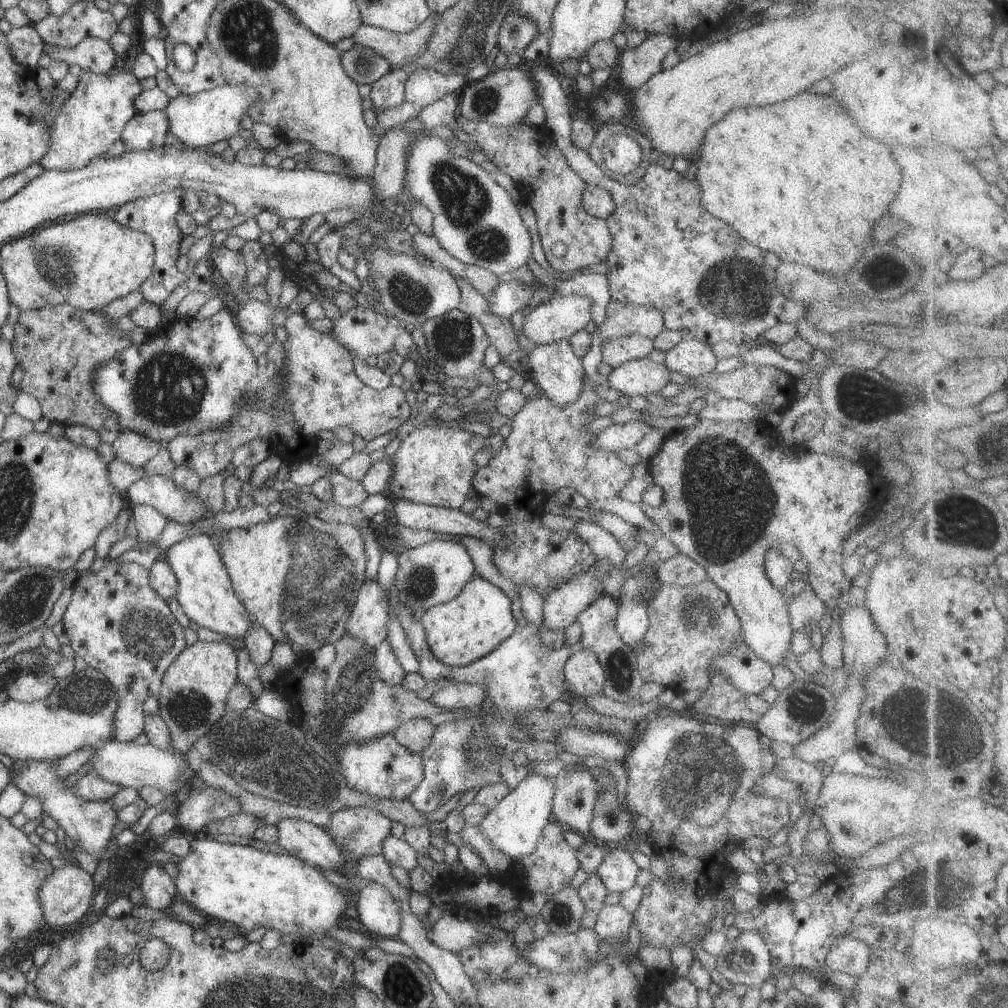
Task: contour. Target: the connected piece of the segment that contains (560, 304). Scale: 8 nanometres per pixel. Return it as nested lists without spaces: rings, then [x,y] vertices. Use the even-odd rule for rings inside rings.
[[[567,294],[548,299],[526,316],[523,333],[536,345],[569,339],[592,321],[590,297]]]

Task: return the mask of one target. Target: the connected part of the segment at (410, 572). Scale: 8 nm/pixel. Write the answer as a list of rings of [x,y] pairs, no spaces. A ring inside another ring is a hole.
[[[431,541],[415,548],[409,548],[398,555],[399,564],[395,584],[399,592],[399,601],[411,611],[423,607],[424,610],[434,605],[445,603],[458,596],[463,586],[476,575],[474,563],[468,550],[453,541]]]

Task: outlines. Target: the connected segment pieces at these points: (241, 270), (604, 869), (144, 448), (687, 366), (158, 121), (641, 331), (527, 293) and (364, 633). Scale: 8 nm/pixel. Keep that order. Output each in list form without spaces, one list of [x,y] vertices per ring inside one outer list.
[[[223,243],[221,246],[212,245],[208,256],[210,256],[220,274],[226,279],[230,292],[240,306],[251,300],[268,303],[268,295],[262,285],[253,286],[249,292],[242,289],[246,266],[245,258],[240,251],[230,250]]]
[[[609,847],[595,874],[606,885],[609,892],[620,892],[632,888],[636,883],[638,865],[627,850]]]
[[[130,429],[120,431],[112,442],[115,458],[135,467],[143,467],[160,449],[158,441]]]
[[[683,338],[667,353],[665,365],[687,377],[697,377],[714,370],[718,362],[712,347],[697,338]]]
[[[163,110],[138,113],[126,123],[122,136],[126,150],[175,146],[185,149],[185,144],[175,137]]]
[[[612,300],[598,330],[604,341],[628,335],[655,339],[664,329],[664,324],[662,313],[655,306]]]
[[[512,279],[500,283],[492,299],[488,299],[491,313],[503,319],[509,319],[516,311],[527,306],[535,290],[522,281]]]
[[[366,579],[347,622],[347,630],[373,650],[387,637],[389,606],[385,590],[376,579]]]

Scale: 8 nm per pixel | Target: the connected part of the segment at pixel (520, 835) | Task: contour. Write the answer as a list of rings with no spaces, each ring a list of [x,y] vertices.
[[[530,773],[498,803],[498,806],[486,813],[478,826],[498,850],[506,853],[511,860],[520,860],[534,852],[542,829],[553,820],[556,785],[556,779],[552,777]]]

